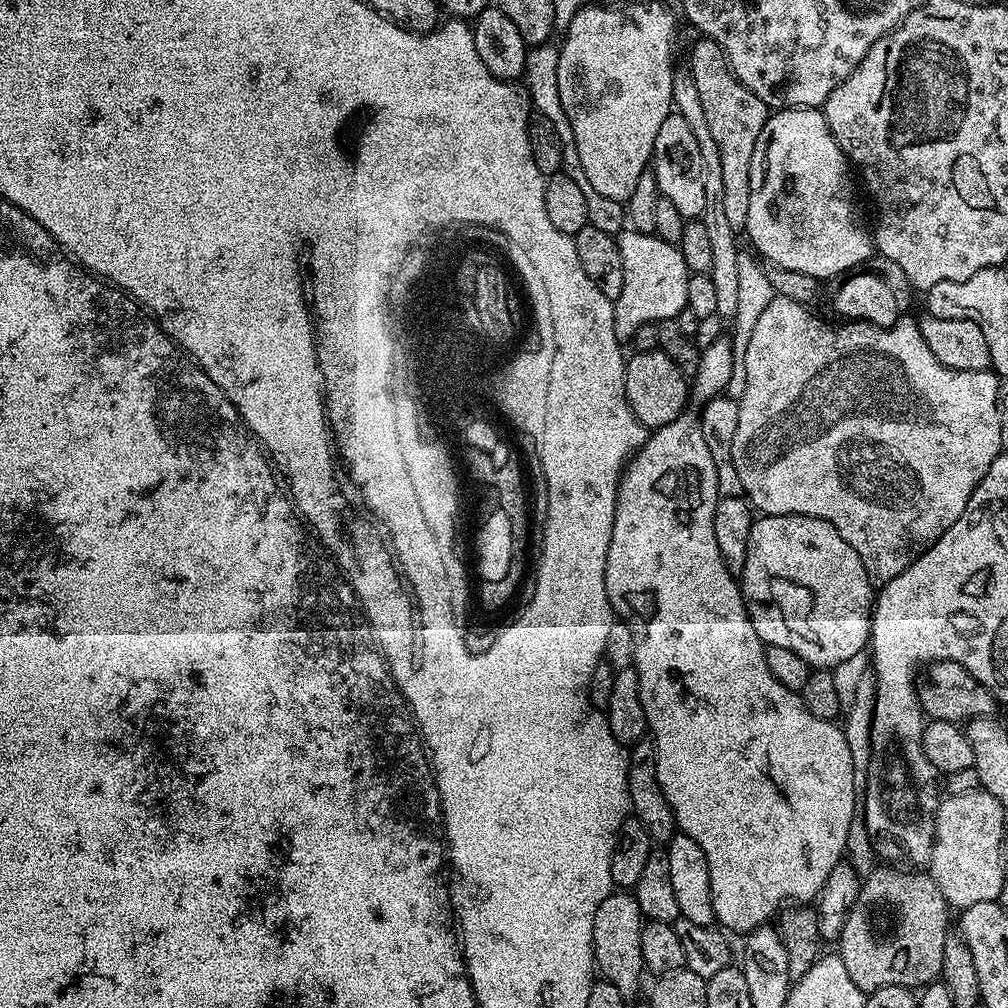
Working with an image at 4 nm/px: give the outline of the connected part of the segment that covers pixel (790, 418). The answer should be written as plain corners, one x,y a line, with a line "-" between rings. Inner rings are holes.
777,295
770,302
770,306
766,306
766,310
762,310
762,315
758,318
757,324
754,325
754,334
750,334
750,338
743,345
744,356
742,352
742,383
744,385
744,393
738,398
740,409
738,410
738,430
734,430
734,442
732,443
732,461
734,462
734,470
738,470
738,478
742,482
746,499
757,513
766,516
809,516
810,518
822,518
826,522
830,522
834,526
834,530
838,530
838,534
842,534
842,538
846,538
846,542
850,542
850,546
854,546
854,550
858,550
858,558
862,558
862,566
866,566
869,580
877,585
883,586
889,580
898,578
898,574
902,574
902,570
906,570
912,563
918,559
921,554
930,546
934,546
934,542
938,542
938,538
942,538
942,534
946,534
946,530
950,530
950,526
954,526
954,522
958,522
958,518
962,518
962,510
966,510
966,502
970,502
970,494
974,494
974,490
982,478
986,474
986,470
990,470
990,466
994,462
994,458
998,458
1002,451
1002,426
998,422
998,390
1000,389
1001,377
995,372
989,370
987,372
955,372
954,370
946,369
940,372
940,368
936,368
938,358
932,360
934,354
928,356
930,346
924,348
926,342
920,344
920,356
916,356
916,340
923,340
919,323
910,316
900,317
899,320
888,328
878,328
880,340
868,340
868,336
876,336
874,332
868,332
867,324
856,324
853,327
826,327
826,319
816,317
812,310
809,310
805,305
799,304
796,301
791,301
790,298
-
902,332
902,338
895,338
896,335
-
880,344
884,344
884,348
888,348
888,352
880,351

